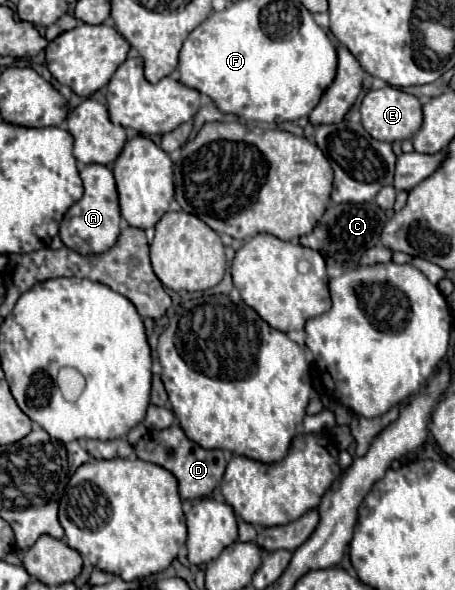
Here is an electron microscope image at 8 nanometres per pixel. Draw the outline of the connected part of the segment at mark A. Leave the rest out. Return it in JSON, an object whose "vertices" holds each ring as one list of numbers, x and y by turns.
{"vertices":[[91,164,81,168,81,180,85,186,83,198,67,210,61,222,59,236,67,248,79,254,99,254,103,250,109,250,115,244,115,238,119,236,121,216,119,216,119,204,117,204,115,178,107,166]]}

